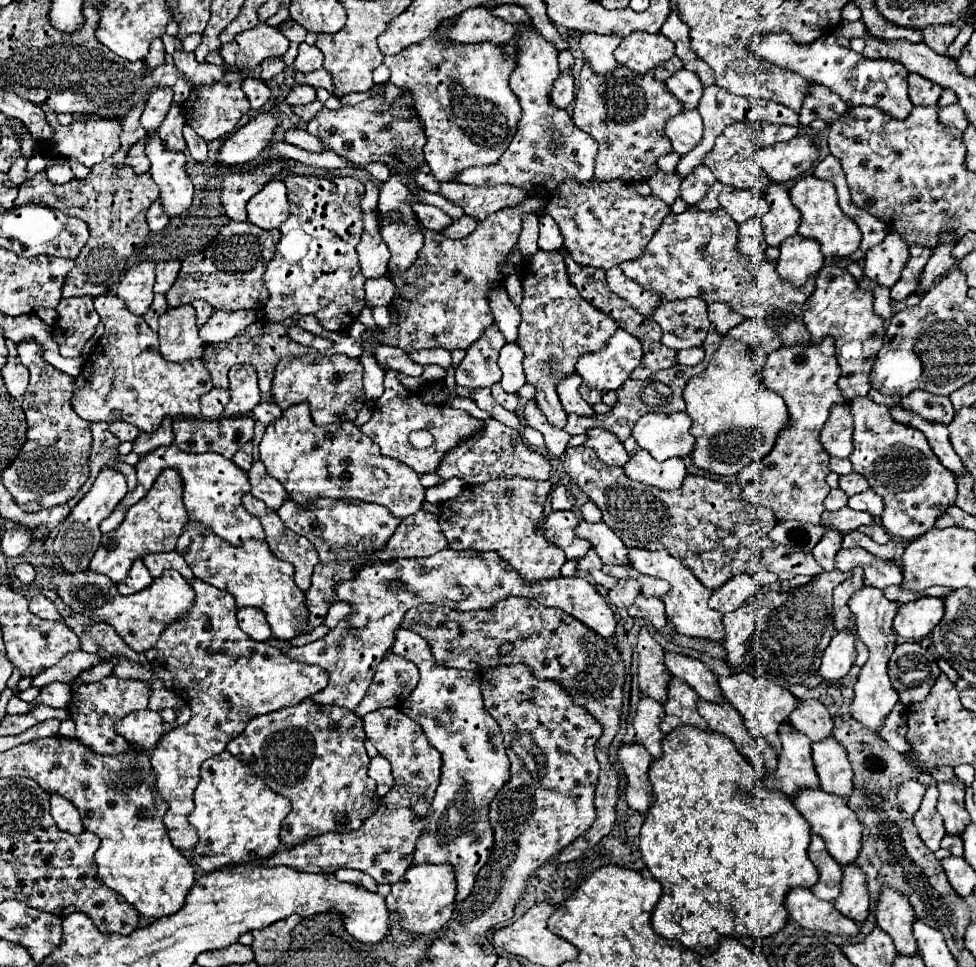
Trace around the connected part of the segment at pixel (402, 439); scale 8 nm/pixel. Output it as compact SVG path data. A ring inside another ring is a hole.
M387 371L385 373L385 393L377 399L373 417L361 427L361 431L367 437L371 437L373 443L379 445L383 457L397 459L397 461L409 465L415 473L435 473L439 461L443 459L443 453L449 451L451 447L455 447L457 443L461 443L463 439L475 435L479 429L479 423L481 423L479 419L473 419L465 411L457 411L447 405L423 403L415 393L411 393L403 387L403 383L399 381L399 373ZM413 429L429 429L435 437L435 443L427 449L419 449L419 451L411 449L407 443L407 435Z

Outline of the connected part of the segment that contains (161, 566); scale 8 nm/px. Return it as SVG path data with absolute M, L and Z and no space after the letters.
M171 551L171 553L151 553L149 557L143 557L143 563L147 565L149 573L157 579L161 577L165 571L173 569L173 571L179 571L185 579L193 579L193 573L191 573L191 567L185 563L185 559L177 553L177 551Z

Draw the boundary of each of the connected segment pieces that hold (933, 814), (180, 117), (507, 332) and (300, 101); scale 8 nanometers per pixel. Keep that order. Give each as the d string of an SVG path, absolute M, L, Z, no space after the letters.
M937 785L927 787L927 793L923 797L923 803L919 807L919 811L913 815L913 823L919 831L919 837L923 839L923 843L931 849L937 851L941 847L941 839L945 835L945 827L943 827L943 817L939 817L939 811L935 809L937 805Z
M171 105L165 121L163 121L161 127L157 129L157 133L159 133L165 149L177 151L177 153L183 153L183 151L187 149L187 147L185 147L183 133L181 133L183 125L185 125L185 115L183 115L181 107L179 107L179 105Z
M495 289L489 295L489 301L491 301L491 311L493 311L499 331L505 335L507 343L513 343L517 339L517 331L519 331L519 323L521 323L519 307L513 305L513 301L509 299L505 289Z
M295 85L285 99L285 103L289 107L305 105L305 103L311 103L311 101L315 101L315 89L311 85Z

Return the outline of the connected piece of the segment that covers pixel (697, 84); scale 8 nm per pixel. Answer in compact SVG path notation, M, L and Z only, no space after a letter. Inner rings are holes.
M681 69L673 77L667 79L667 89L671 91L673 97L677 97L683 103L683 109L695 109L699 103L699 97L703 93L703 83L695 73Z

